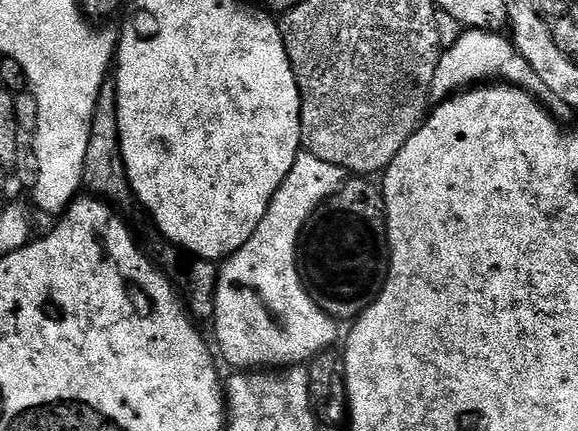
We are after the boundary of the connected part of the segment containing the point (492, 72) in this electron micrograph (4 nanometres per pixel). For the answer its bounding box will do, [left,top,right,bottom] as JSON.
[432,29,545,103]

